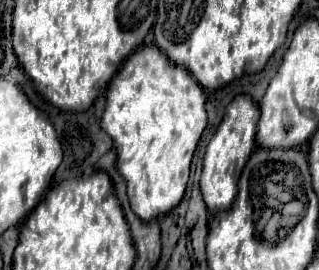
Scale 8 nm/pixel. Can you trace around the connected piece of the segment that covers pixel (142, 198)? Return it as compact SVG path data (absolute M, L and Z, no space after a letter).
M156 45L138 47L114 75L106 95L102 129L114 141L118 171L128 183L132 211L142 221L168 213L184 197L192 155L208 123L204 103L204 89L186 69L170 63Z

